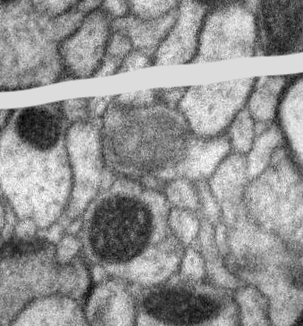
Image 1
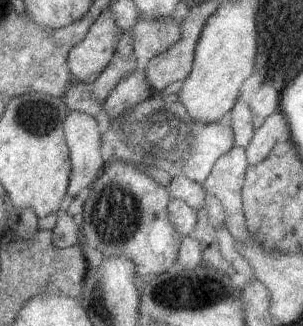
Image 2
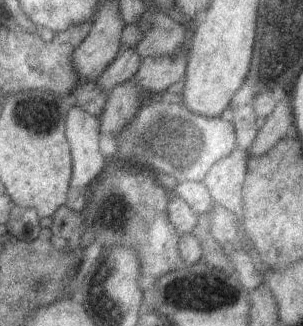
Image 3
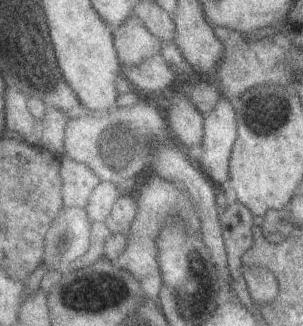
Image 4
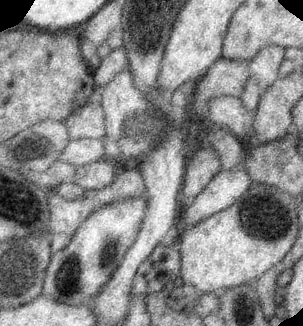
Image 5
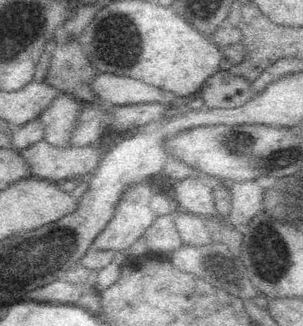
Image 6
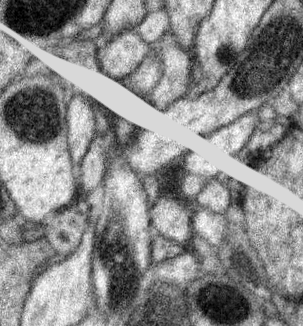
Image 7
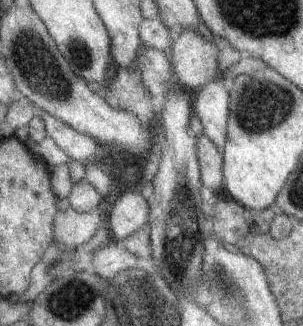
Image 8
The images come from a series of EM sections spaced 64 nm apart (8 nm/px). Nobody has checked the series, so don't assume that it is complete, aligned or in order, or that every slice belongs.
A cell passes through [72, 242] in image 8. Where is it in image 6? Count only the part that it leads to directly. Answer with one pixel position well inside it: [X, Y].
[193, 229]

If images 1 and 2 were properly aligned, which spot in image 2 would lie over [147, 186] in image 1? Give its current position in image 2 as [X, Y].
[145, 174]

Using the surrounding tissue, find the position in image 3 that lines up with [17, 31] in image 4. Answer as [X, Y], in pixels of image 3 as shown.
[285, 31]

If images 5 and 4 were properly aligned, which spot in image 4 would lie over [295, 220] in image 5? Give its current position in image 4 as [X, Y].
[287, 90]

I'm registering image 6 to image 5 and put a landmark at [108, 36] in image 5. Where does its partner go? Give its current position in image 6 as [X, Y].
[80, 277]

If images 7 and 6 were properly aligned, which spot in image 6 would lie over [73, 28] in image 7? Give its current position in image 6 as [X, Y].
[37, 60]

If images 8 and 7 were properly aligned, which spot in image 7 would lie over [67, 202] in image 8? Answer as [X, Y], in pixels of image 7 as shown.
[232, 207]

